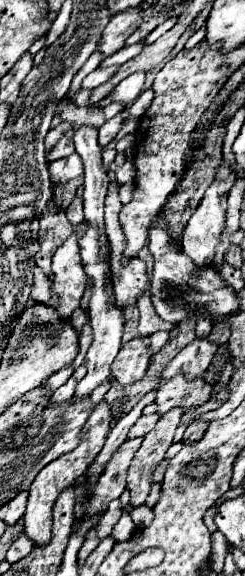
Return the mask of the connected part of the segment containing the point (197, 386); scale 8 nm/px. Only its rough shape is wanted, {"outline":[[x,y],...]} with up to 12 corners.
{"outline":[[183,372],[157,388],[157,414],[205,404],[211,386]]}

